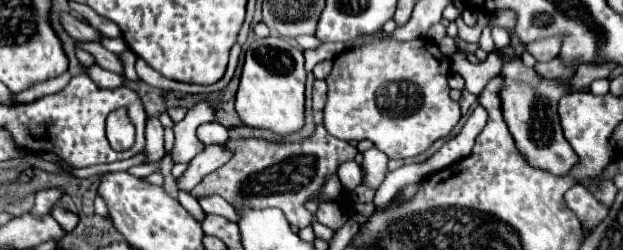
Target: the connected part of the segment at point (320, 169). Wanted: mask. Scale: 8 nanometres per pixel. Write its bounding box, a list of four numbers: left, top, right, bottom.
[191,80,357,228]

